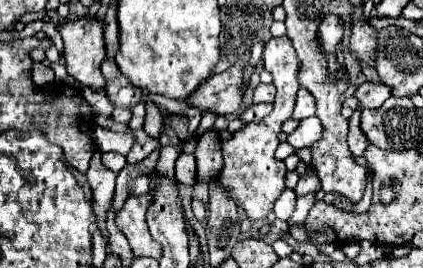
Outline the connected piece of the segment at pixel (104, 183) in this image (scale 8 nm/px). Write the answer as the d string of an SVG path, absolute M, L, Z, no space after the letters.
M95 152L91 162L89 162L89 170L87 170L87 178L89 184L93 188L93 212L97 216L97 226L109 246L109 232L105 228L105 220L107 220L107 212L111 208L111 200L113 200L113 190L115 190L115 172L107 170L101 164L101 152Z

